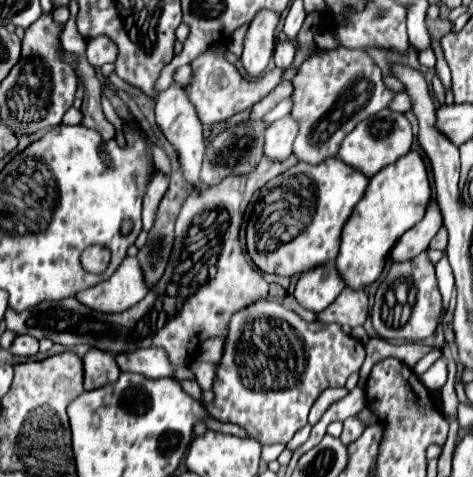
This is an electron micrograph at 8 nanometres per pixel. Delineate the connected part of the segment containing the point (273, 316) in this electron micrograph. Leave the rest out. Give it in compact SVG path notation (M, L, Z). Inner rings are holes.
M258 302L234 314L230 334L226 338L224 356L214 380L214 402L208 412L220 422L232 422L248 430L250 438L264 444L290 442L290 438L308 424L308 412L314 400L326 388L344 386L352 372L358 372L364 362L364 344L342 332L338 324L306 322L290 308L276 302Z

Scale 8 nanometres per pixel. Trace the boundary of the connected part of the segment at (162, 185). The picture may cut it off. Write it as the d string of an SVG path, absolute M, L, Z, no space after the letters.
M154 172L152 180L150 180L150 190L144 196L144 210L142 210L142 220L144 220L144 230L150 232L150 228L154 226L154 218L156 218L156 210L160 200L164 198L168 190L168 178L162 172Z

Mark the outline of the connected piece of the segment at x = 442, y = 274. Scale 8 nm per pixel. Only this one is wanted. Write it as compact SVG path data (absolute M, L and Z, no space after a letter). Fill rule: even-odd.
M446 256L436 264L436 276L438 276L440 292L442 292L442 298L444 298L444 306L448 306L452 290L454 290L454 274L452 274L452 268L450 268Z

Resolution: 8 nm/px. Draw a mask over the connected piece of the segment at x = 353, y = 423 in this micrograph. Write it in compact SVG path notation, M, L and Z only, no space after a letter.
M350 416L348 420L344 420L344 430L342 430L342 442L344 444L352 444L354 440L358 440L362 436L362 432L366 430L366 424L356 418L356 416Z

